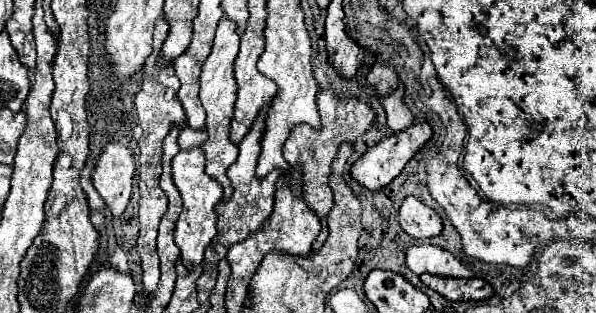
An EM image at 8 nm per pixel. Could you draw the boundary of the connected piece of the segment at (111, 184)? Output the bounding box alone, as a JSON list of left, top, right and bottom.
[91,141,135,217]

